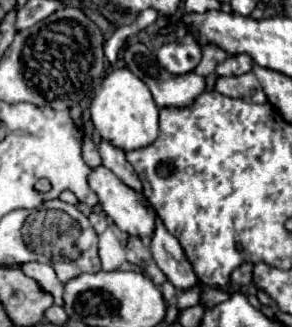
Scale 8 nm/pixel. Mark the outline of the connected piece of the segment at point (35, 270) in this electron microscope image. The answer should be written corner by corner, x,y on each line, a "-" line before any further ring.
27,262
27,264
21,266
21,270
23,270
29,278
37,280
39,286
41,286
47,294
53,296
55,304
59,304
59,306
63,304
63,298
61,298
61,294
63,294
63,282
57,278
55,270
53,270
49,264
43,264
43,262

